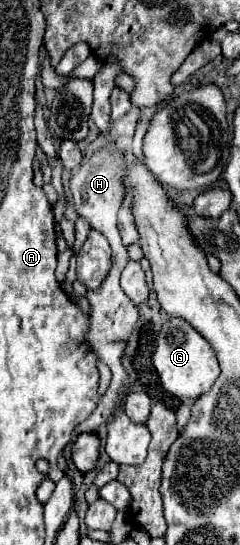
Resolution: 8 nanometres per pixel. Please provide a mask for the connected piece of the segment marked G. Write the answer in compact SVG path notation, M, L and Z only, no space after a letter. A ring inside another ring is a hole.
M171 317L167 323L161 325L153 365L161 377L163 387L179 399L197 399L199 395L207 393L219 377L219 363L211 343L201 333L197 333L185 319L179 317Z

